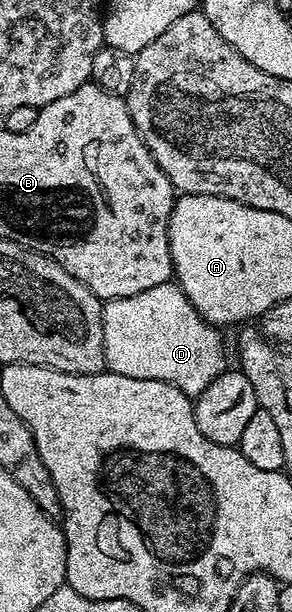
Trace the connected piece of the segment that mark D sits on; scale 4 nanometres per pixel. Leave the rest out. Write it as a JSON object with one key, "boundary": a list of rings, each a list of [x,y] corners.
{"boundary":[[[169,281],[134,297],[110,299],[103,308],[104,362],[115,375],[166,381],[195,397],[226,370],[221,332],[196,312],[179,283]]]}

